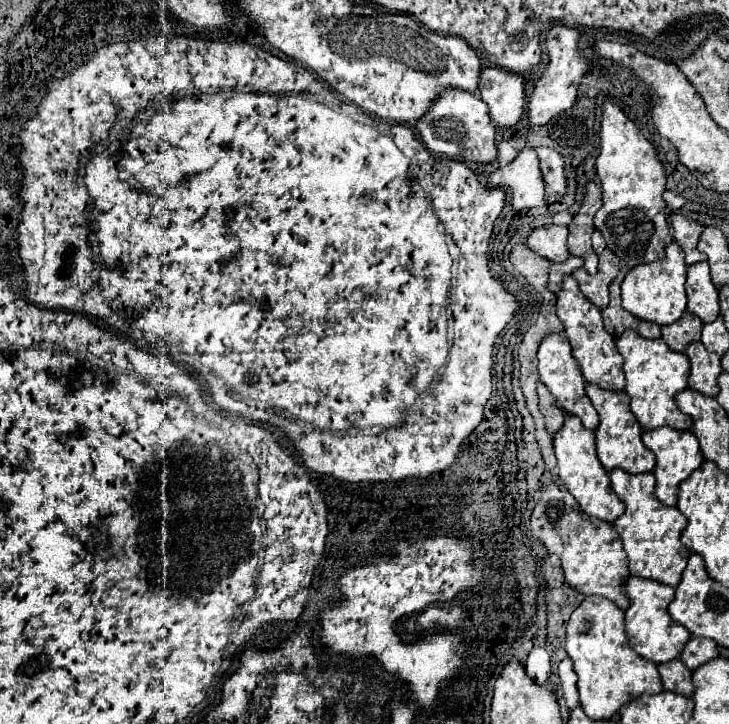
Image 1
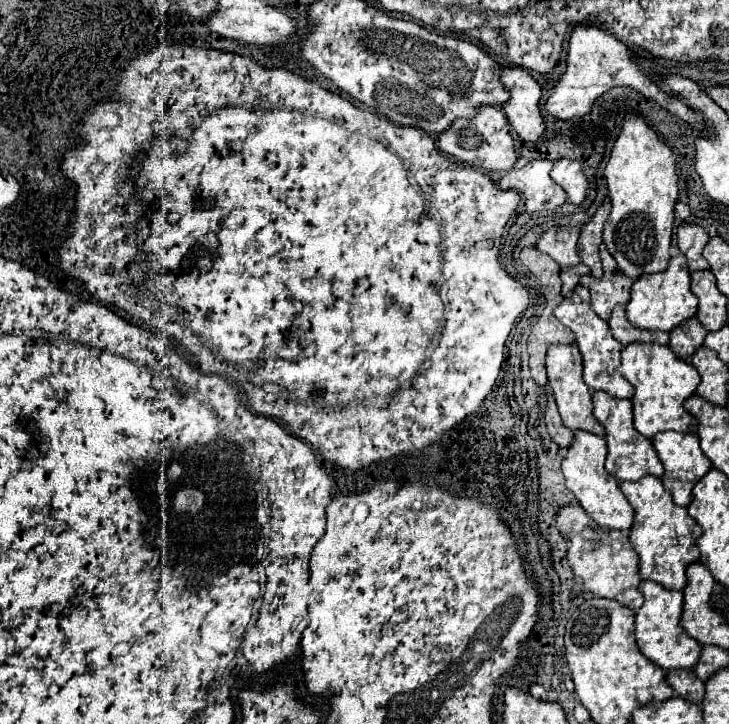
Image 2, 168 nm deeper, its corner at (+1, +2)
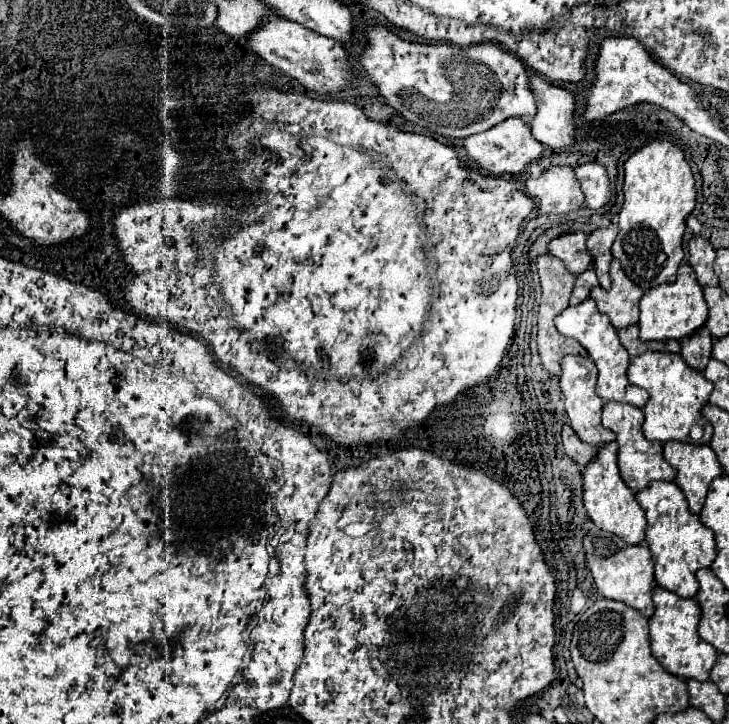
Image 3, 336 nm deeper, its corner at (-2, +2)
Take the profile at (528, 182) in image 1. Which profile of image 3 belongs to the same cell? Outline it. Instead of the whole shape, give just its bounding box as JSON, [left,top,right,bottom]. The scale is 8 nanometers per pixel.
[524,168,584,214]

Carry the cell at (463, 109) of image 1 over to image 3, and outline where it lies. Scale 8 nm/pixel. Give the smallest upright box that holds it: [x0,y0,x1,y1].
[462,118,544,176]

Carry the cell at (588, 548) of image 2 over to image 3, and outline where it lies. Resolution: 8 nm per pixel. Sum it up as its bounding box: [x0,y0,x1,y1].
[584,530,656,618]

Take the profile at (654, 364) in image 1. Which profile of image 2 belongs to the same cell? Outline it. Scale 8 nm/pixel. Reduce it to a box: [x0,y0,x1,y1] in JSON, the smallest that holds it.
[619,342,701,438]

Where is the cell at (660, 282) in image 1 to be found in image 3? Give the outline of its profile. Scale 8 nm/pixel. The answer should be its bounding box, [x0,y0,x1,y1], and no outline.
[640,274,708,340]

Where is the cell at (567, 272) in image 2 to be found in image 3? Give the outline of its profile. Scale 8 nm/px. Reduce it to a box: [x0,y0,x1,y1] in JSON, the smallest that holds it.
[570,268,598,304]

